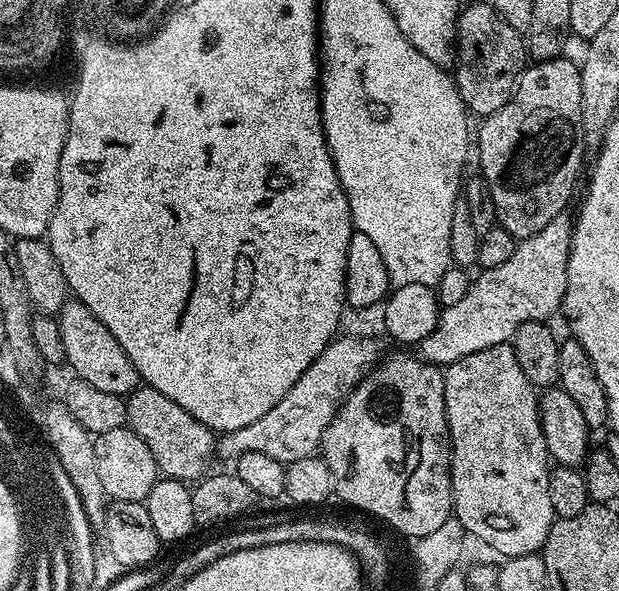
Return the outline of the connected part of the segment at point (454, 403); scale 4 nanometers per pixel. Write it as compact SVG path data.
M511 343L490 346L486 350L478 350L478 354L470 354L458 362L447 365L446 371L444 372L444 397L446 398L446 414L448 415L448 435L452 445L452 506L454 509L455 519L462 522L464 531L469 537L477 536L482 543L489 544L489 546L496 552L501 552L501 557L507 558L509 556L521 556L522 554L530 554L531 552L539 553L541 549L543 549L545 542L548 541L548 535L550 534L554 521L557 519L557 514L554 510L554 506L550 502L550 457L548 455L548 447L546 446L544 431L540 425L540 402L538 399L538 389L536 385L530 382L530 378L526 378L526 374L522 370L522 366L516 357L515 347L513 347Z

